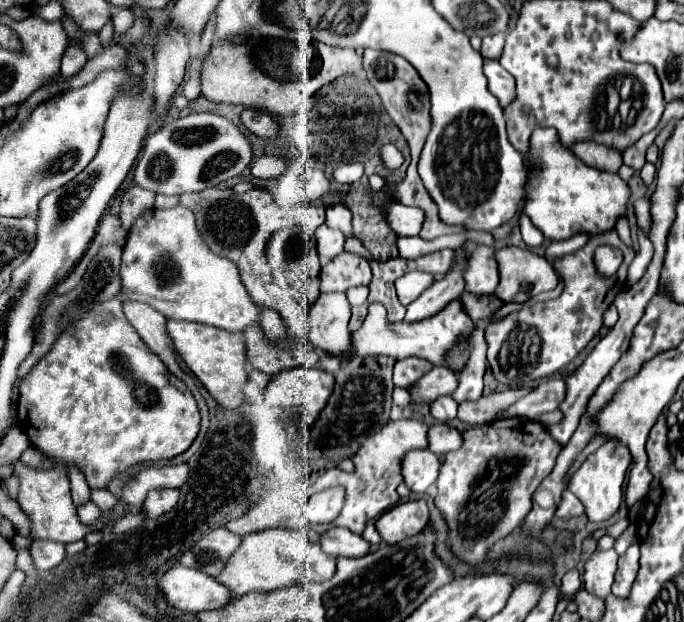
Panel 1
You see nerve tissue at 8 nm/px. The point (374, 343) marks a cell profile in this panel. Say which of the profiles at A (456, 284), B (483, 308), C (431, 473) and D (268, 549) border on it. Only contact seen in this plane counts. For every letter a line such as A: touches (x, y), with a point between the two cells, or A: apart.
A: touches (431, 314)
B: touches (466, 311)
C: apart
D: apart

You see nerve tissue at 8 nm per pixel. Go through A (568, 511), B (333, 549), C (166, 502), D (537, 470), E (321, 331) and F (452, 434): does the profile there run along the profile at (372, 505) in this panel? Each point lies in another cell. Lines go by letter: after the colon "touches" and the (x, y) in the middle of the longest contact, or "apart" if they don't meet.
A: apart
B: touches (352, 531)
C: apart
D: apart
E: apart
F: touches (426, 438)

